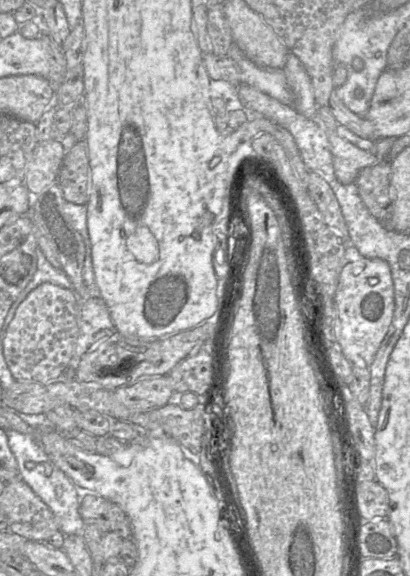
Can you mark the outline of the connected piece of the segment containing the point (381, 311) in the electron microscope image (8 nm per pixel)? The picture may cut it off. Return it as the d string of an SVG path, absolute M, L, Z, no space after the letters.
M353 246L347 247L338 273L334 295L339 319L338 346L352 366L370 368L392 321L394 312L394 286L389 264L379 258L363 257Z

